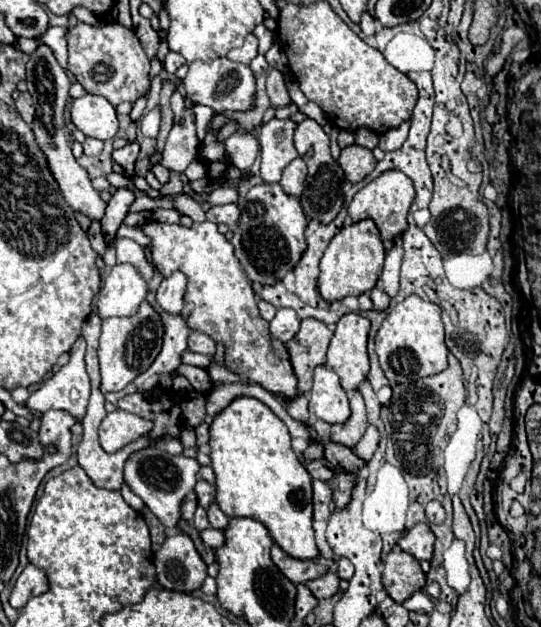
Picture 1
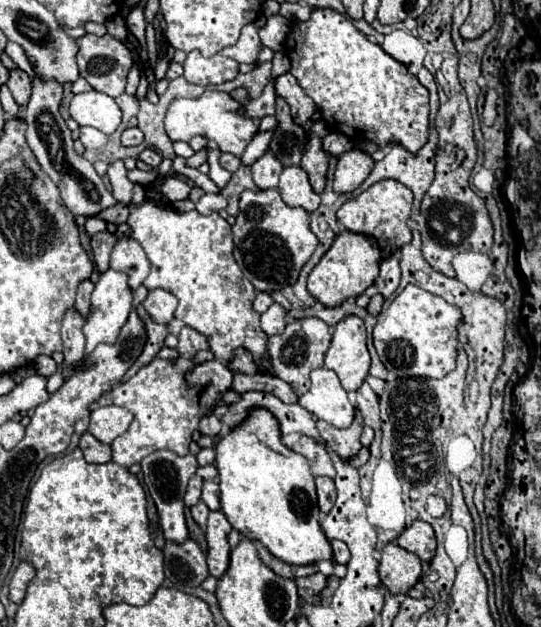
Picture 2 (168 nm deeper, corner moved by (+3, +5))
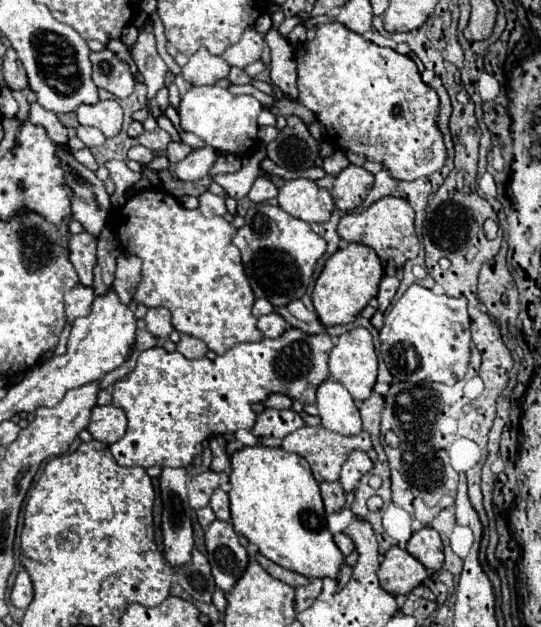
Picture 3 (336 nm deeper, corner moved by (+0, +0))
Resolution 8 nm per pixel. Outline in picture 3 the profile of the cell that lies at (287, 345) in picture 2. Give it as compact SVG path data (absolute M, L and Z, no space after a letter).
M290 328L290 330L286 330L280 338L274 338L274 340L262 338L260 342L238 342L238 344L234 344L230 350L226 350L224 354L216 356L214 360L210 360L210 358L188 360L188 358L184 358L180 352L166 352L162 346L148 348L148 350L144 350L144 352L140 354L140 358L138 358L138 362L136 362L136 368L134 368L130 374L126 374L122 380L116 380L114 386L112 386L112 388L114 388L114 392L112 392L114 402L112 402L112 404L124 410L124 414L126 414L126 418L128 418L128 428L126 428L126 434L124 434L118 442L114 442L114 444L110 446L110 452L112 452L114 460L116 460L120 466L144 466L144 468L156 466L156 464L158 464L158 466L190 466L190 464L192 464L192 458L194 458L196 454L202 454L202 442L204 442L206 438L210 438L212 432L214 432L214 434L228 434L228 432L236 432L236 430L240 430L240 428L252 430L252 426L254 426L254 422L256 422L256 414L252 412L252 404L264 402L270 394L286 394L286 396L290 396L292 400L300 400L300 402L304 402L304 404L314 404L314 402L316 402L316 386L320 386L320 384L330 376L330 374L328 374L328 356L330 356L332 346L334 346L334 344L332 344L332 338L330 338L328 334L310 336L310 334L306 334L306 332L298 330L298 328Z

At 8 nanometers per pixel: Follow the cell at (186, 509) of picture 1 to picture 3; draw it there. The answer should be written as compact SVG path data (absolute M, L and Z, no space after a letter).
M206 470L206 472L190 478L188 480L188 502L190 502L190 506L194 510L208 506L214 490L220 488L222 484L226 484L226 482L228 482L226 472L212 472L212 470Z

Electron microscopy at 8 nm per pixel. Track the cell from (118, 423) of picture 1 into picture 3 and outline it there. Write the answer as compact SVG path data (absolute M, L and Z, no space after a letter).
M94 406L92 408L92 420L88 424L88 432L100 440L102 444L110 446L116 440L120 440L126 432L126 414L116 406Z

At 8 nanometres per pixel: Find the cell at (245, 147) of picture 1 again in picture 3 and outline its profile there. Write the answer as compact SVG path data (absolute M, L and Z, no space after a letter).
M192 86L180 102L180 122L182 128L200 136L208 146L222 154L248 154L258 144L258 114L262 104L248 94L232 96L220 86Z

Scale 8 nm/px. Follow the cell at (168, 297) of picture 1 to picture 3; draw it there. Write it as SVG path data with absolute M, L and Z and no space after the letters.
M150 308L144 320L146 320L148 332L154 334L156 338L166 338L174 330L170 322L170 312L166 308Z

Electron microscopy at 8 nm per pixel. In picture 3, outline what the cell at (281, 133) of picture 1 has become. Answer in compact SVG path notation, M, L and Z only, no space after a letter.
M264 174L256 178L256 182L252 184L252 188L248 192L248 198L254 204L262 204L262 202L268 202L268 200L274 200L276 196L278 196L278 188Z

